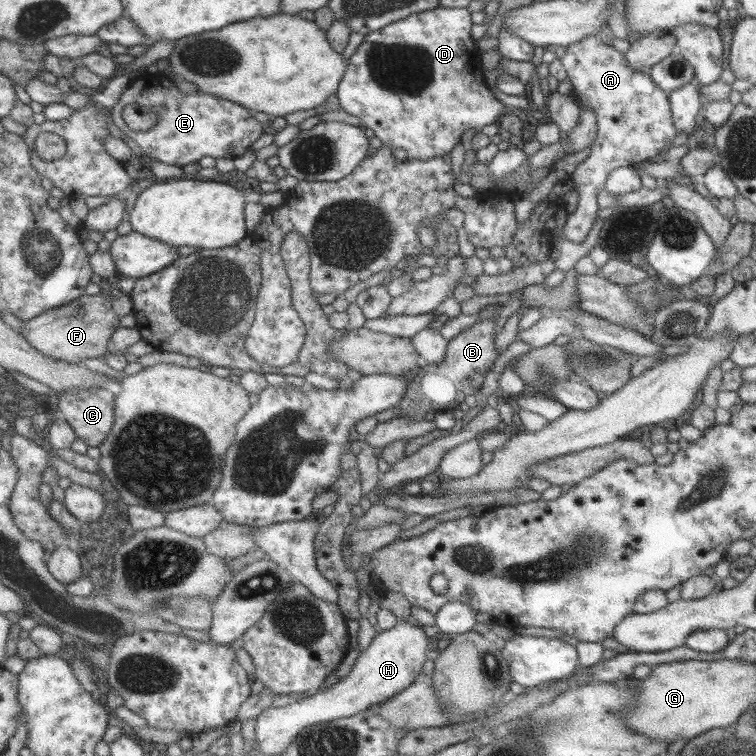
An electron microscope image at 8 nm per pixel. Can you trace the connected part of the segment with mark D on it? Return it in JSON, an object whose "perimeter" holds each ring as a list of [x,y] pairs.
{"perimeter":[[[437,6],[409,14],[400,21],[385,25],[383,29],[364,35],[355,52],[348,58],[336,94],[341,109],[359,118],[361,127],[372,130],[373,136],[387,148],[401,148],[406,158],[413,160],[429,160],[448,154],[456,144],[460,144],[461,134],[465,130],[480,131],[505,112],[515,112],[514,108],[503,106],[485,83],[483,68],[479,64],[481,52],[469,33],[469,14],[465,7]]]}

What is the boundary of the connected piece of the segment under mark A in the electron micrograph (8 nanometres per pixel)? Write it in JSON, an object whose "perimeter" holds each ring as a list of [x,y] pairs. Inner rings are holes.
{"perimeter":[[[599,32],[585,35],[580,41],[567,45],[560,62],[566,70],[567,80],[571,82],[572,91],[576,92],[576,103],[579,110],[591,109],[597,125],[596,137],[589,146],[587,158],[581,161],[569,176],[573,188],[578,192],[575,211],[566,216],[566,221],[561,228],[561,238],[555,236],[551,231],[552,243],[556,243],[558,240],[580,243],[585,240],[586,234],[591,230],[590,226],[596,219],[597,210],[599,210],[597,196],[604,188],[607,175],[616,168],[631,167],[633,164],[659,155],[662,150],[671,146],[671,140],[677,134],[677,130],[672,121],[667,93],[653,84],[648,73],[633,70],[629,65],[626,65],[625,55],[612,45],[605,44]]]}

